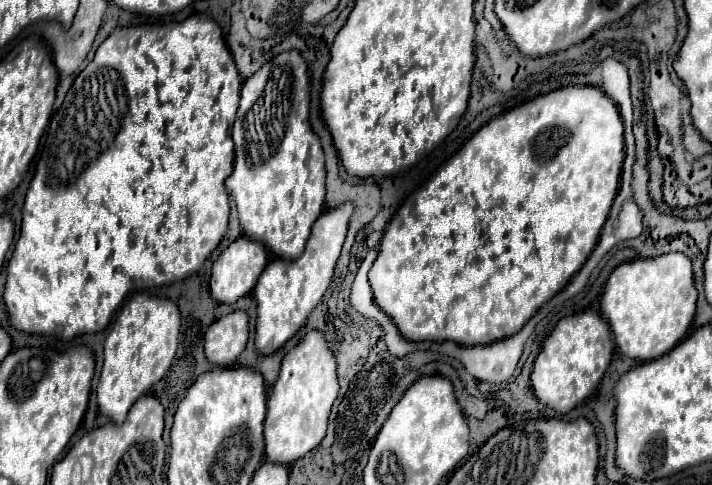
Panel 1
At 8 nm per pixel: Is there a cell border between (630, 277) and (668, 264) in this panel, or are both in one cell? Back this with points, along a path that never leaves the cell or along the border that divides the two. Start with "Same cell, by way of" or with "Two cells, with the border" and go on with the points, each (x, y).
Same cell, by way of (634, 285)

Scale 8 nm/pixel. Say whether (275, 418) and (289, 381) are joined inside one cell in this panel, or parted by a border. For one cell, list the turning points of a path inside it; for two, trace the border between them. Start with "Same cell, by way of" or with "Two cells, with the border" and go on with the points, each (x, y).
Same cell, by way of (289, 401)

